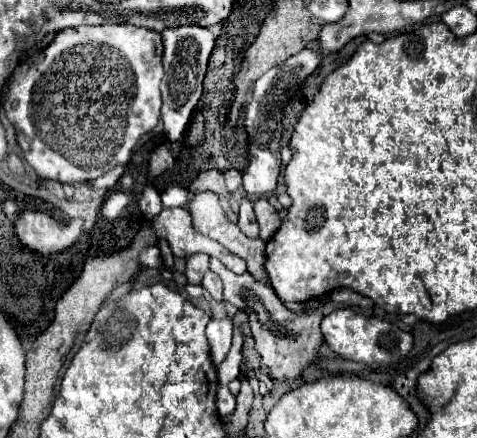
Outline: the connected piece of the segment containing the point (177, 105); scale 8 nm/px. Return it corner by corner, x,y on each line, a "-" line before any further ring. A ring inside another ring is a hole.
196,25
169,28
169,30
163,30
161,36
163,36
163,46
165,46
165,52
163,52
165,76
161,80
161,96
163,96
161,120
165,124
167,138
173,142
181,142
185,136
185,130
189,126
191,114
203,92
203,78
205,78
207,60
213,50
215,38
207,28

